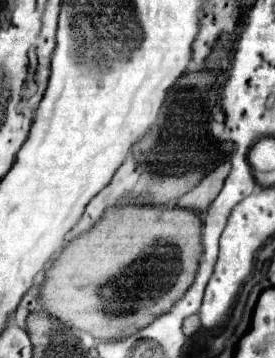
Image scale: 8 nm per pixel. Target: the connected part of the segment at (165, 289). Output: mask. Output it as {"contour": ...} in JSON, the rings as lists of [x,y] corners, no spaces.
{"contour":[[[123,204],[121,208],[107,210],[89,232],[71,240],[69,246],[63,248],[63,252],[47,270],[47,278],[41,286],[41,308],[57,316],[67,326],[81,328],[95,338],[127,338],[149,326],[153,320],[163,316],[165,310],[179,302],[179,298],[195,280],[201,256],[201,220],[195,212],[185,208],[159,210],[149,206]]]}

